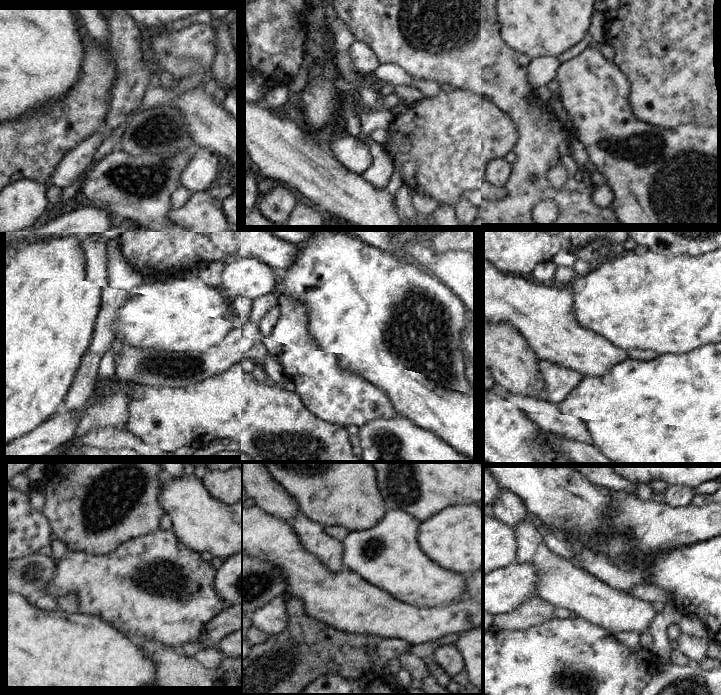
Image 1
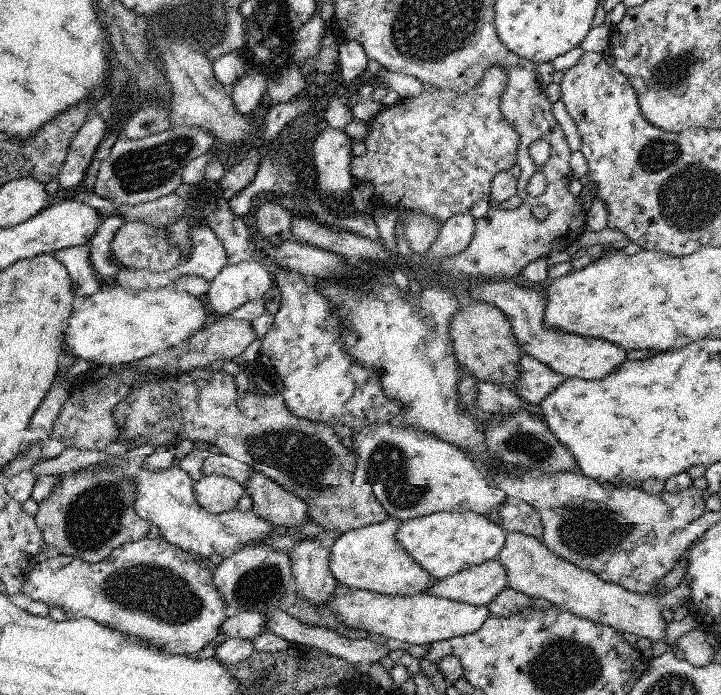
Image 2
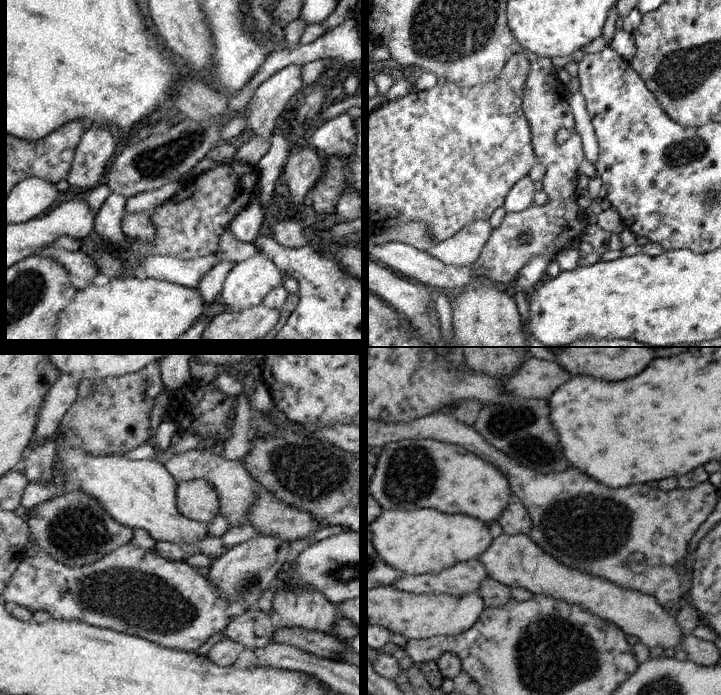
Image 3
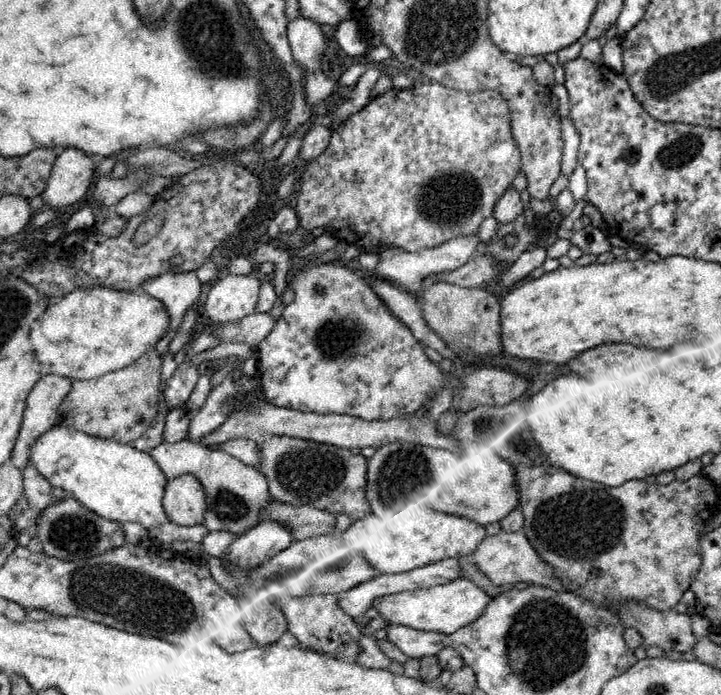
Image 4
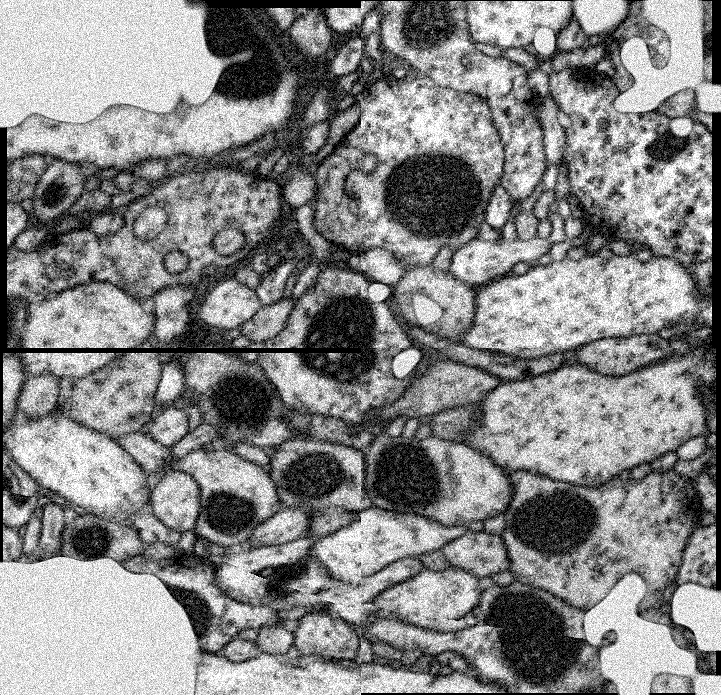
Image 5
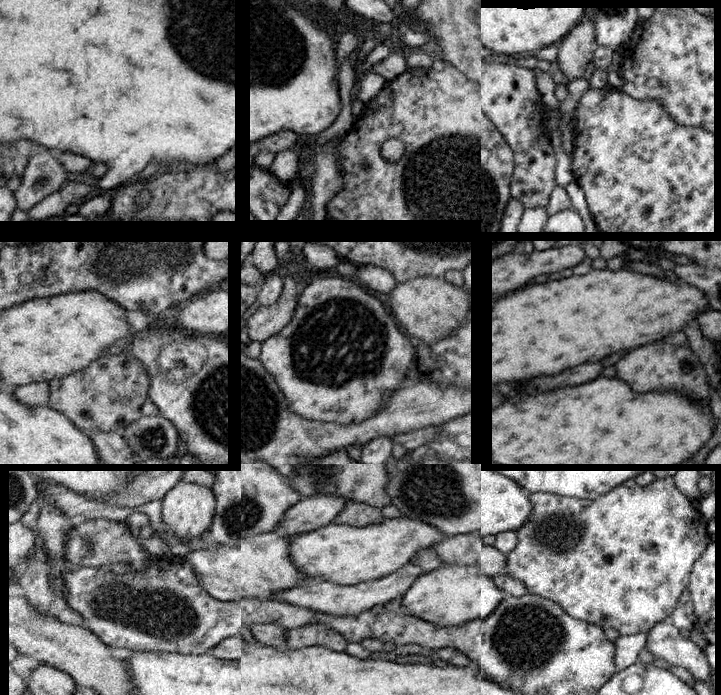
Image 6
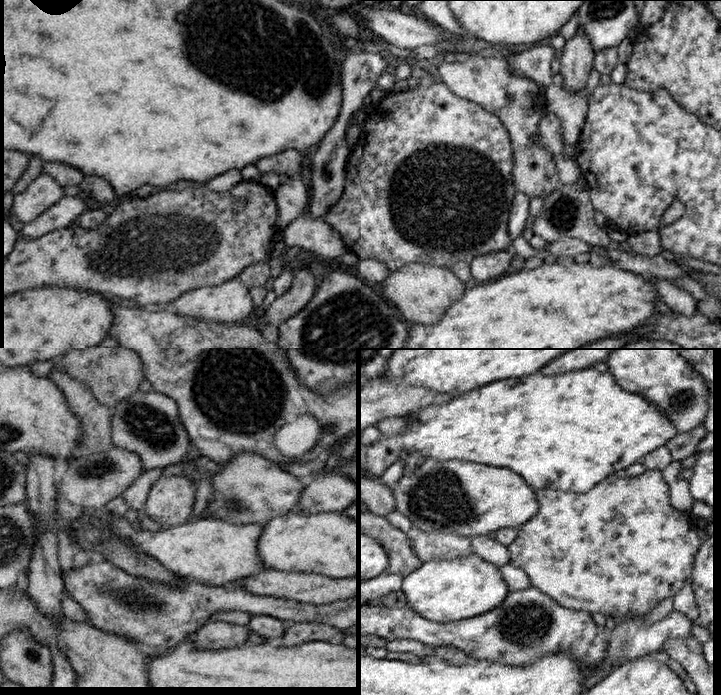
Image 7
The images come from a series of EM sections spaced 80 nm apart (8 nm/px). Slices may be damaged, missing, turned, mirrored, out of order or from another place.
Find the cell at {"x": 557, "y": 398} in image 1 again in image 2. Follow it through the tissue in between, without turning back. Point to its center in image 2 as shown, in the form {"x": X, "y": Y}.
{"x": 537, "y": 382}

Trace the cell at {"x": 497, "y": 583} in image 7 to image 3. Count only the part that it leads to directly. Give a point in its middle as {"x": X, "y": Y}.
{"x": 419, "y": 617}

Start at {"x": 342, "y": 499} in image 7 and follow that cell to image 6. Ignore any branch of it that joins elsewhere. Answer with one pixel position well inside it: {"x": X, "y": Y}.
{"x": 310, "y": 514}

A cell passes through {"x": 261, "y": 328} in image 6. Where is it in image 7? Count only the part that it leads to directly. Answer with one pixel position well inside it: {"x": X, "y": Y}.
{"x": 286, "y": 307}

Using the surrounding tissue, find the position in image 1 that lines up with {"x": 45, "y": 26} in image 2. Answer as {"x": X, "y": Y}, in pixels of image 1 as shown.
{"x": 41, "y": 36}

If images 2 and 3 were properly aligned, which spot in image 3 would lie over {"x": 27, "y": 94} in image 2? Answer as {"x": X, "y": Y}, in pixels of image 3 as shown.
{"x": 44, "y": 87}

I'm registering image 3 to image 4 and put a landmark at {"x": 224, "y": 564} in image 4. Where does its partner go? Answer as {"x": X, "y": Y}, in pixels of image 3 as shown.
{"x": 228, "y": 568}

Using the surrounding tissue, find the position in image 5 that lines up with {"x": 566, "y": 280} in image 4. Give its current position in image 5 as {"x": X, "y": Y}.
{"x": 553, "y": 276}

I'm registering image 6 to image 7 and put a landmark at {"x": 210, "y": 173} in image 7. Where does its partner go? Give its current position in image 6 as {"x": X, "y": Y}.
{"x": 201, "y": 162}

